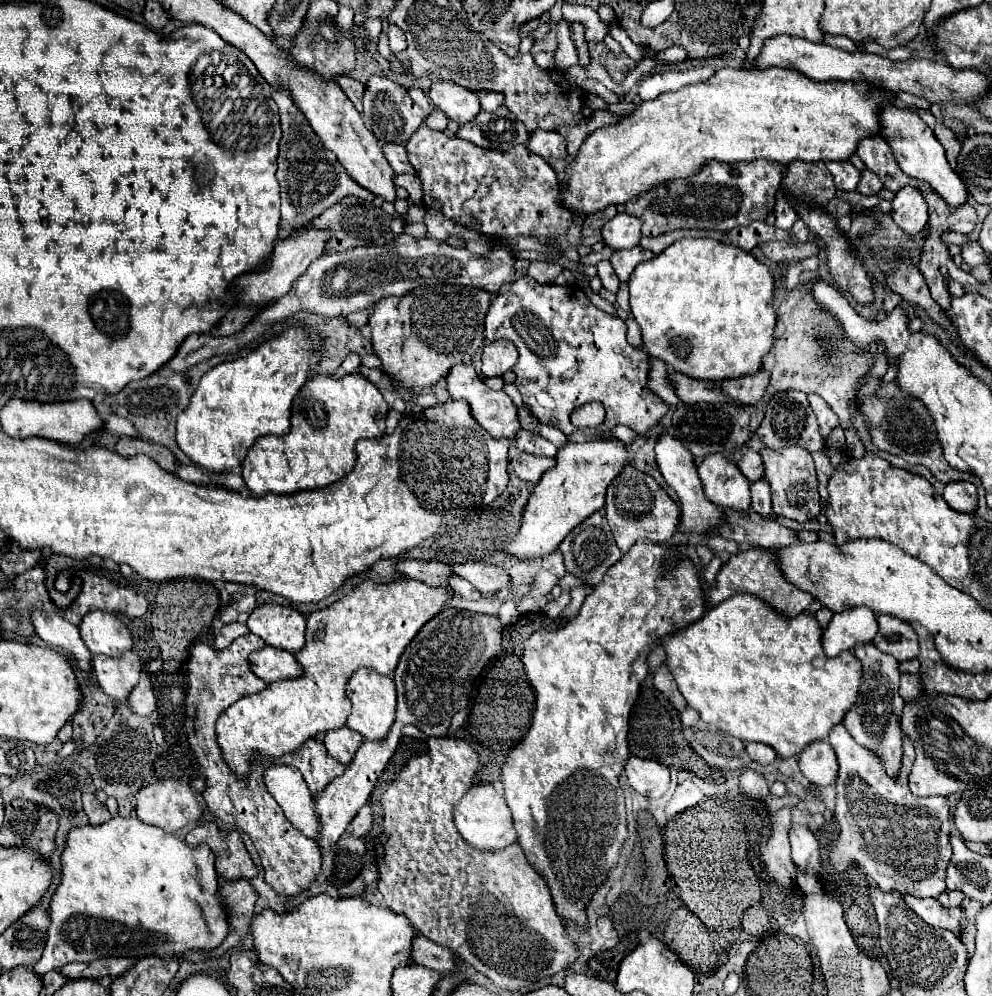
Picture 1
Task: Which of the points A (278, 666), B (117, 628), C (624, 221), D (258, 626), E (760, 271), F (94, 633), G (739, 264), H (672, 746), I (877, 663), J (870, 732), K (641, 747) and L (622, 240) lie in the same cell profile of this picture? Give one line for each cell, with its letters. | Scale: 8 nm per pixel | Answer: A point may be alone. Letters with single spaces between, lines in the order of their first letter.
A
B F
C L
D
E G
H K
I J

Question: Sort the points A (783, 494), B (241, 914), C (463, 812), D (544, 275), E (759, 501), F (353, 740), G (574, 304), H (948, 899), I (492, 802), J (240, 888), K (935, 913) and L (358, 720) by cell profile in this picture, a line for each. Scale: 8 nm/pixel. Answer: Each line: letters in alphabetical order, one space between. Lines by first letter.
A
B J
C I
D
E
F
G
H
K
L

